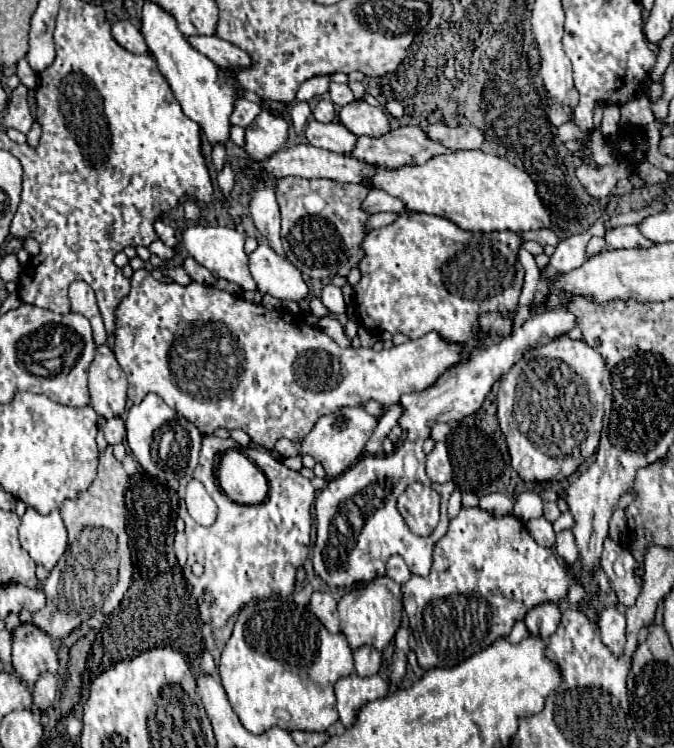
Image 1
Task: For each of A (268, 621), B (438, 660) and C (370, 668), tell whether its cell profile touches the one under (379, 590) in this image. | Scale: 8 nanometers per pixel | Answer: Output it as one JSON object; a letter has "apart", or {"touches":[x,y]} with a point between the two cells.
{"A":{"touches":[346,641]},"B":{"touches":[401,602]},"C":{"touches":[368,646]}}

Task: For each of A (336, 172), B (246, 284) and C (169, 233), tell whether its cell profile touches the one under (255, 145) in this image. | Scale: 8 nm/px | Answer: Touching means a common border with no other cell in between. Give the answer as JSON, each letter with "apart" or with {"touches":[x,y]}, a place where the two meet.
{"A":{"touches":[273,154]},"B":"apart","C":"apart"}

